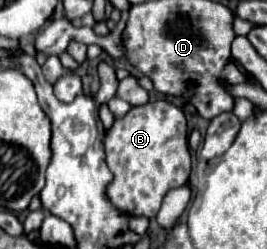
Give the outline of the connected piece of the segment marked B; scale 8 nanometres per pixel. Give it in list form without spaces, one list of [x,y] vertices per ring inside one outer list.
[[[166,100],[132,106],[126,116],[114,118],[114,124],[106,130],[104,148],[106,164],[114,174],[114,180],[106,188],[106,196],[116,210],[128,216],[154,218],[164,194],[184,186],[190,176],[186,116]]]

